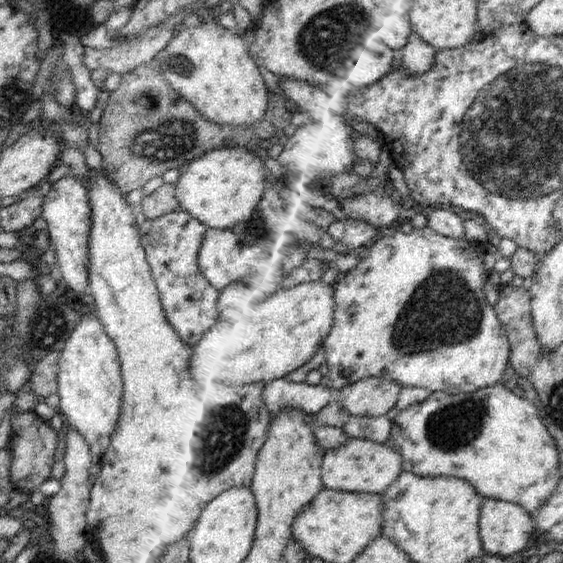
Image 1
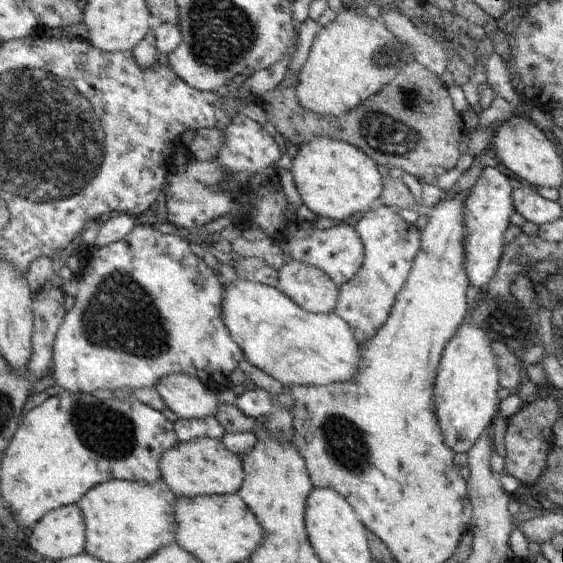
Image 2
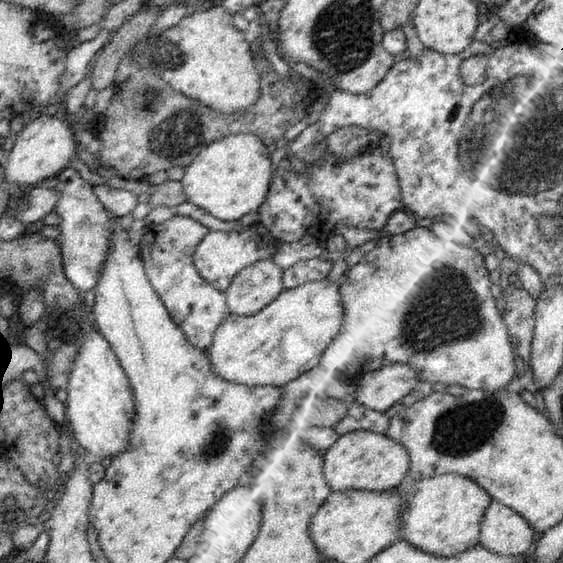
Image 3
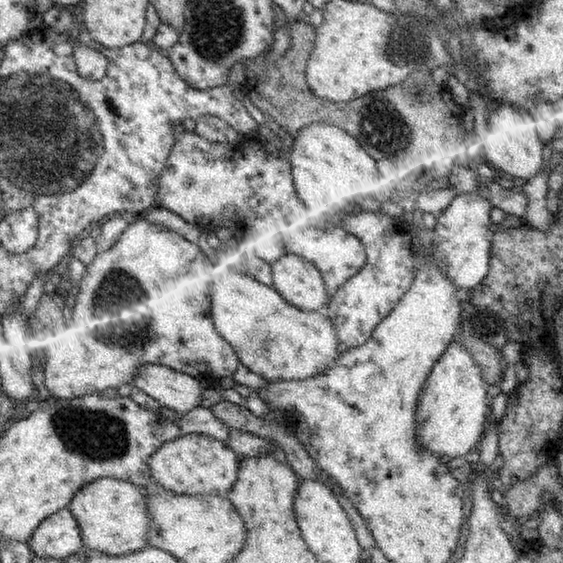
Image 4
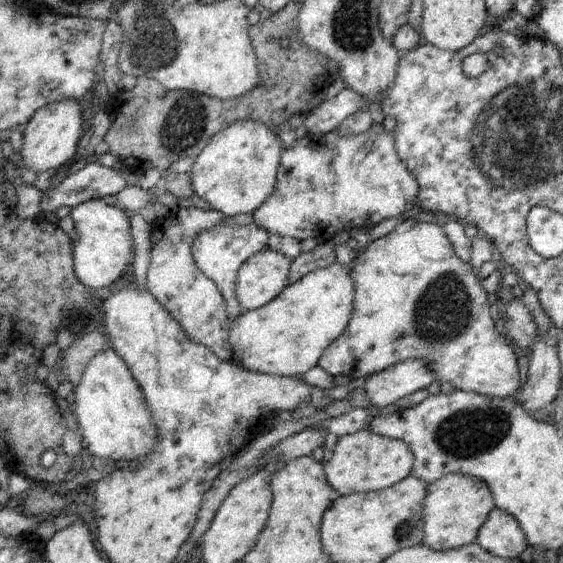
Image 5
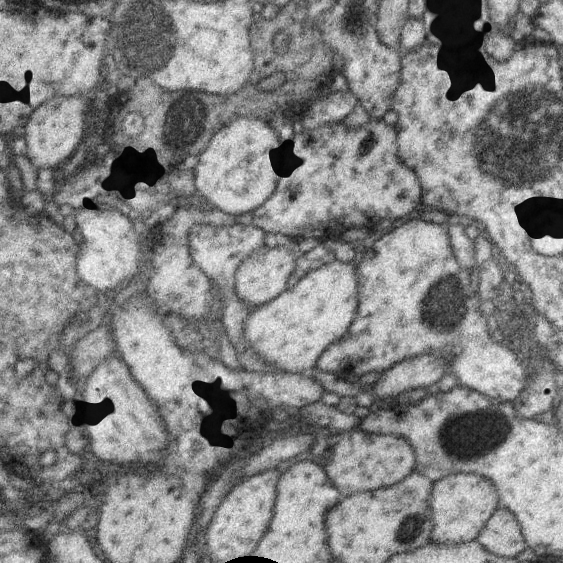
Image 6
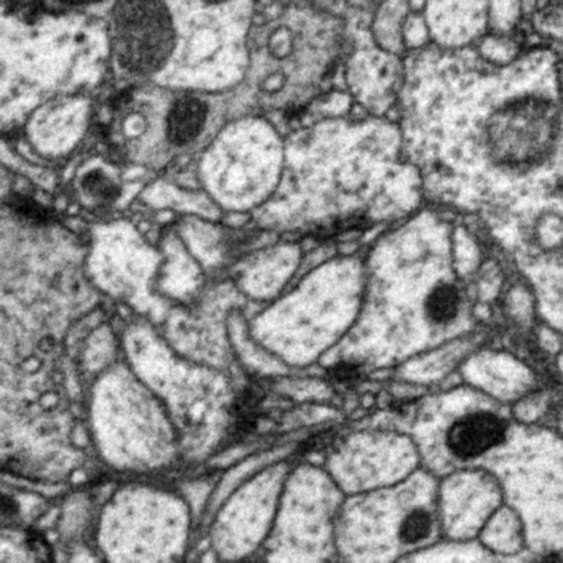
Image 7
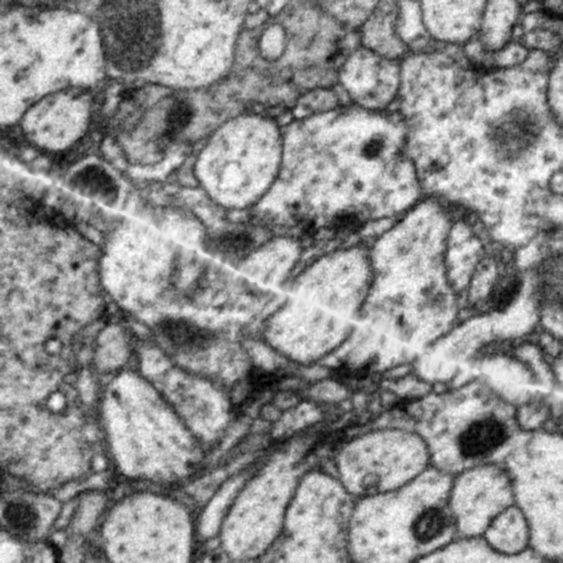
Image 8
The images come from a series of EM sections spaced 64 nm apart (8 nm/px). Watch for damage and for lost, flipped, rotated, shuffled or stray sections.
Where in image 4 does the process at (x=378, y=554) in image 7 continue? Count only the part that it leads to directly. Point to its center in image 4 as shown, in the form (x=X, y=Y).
(x=203, y=533)

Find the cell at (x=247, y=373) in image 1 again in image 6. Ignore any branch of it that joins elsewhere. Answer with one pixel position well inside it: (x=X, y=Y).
(x=295, y=333)

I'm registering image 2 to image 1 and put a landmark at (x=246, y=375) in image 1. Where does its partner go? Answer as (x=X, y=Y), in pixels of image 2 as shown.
(x=318, y=380)

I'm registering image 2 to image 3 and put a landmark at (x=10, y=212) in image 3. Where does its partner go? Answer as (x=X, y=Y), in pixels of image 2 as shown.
(x=549, y=208)

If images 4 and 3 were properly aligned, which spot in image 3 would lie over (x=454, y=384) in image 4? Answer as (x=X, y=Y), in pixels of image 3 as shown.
(x=102, y=387)

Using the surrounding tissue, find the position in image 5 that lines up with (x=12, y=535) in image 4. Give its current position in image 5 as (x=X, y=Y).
(x=547, y=534)

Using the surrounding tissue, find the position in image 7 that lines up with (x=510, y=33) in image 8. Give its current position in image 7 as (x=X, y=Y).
(x=515, y=35)

